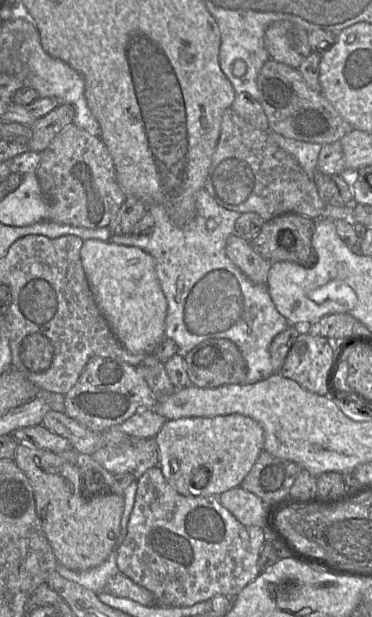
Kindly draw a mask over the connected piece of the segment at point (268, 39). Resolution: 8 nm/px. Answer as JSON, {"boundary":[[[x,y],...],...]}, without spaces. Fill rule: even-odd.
{"boundary":[[[276,21],[266,29],[264,45],[271,59],[298,69],[312,52],[308,37],[309,32],[299,24]]]}

